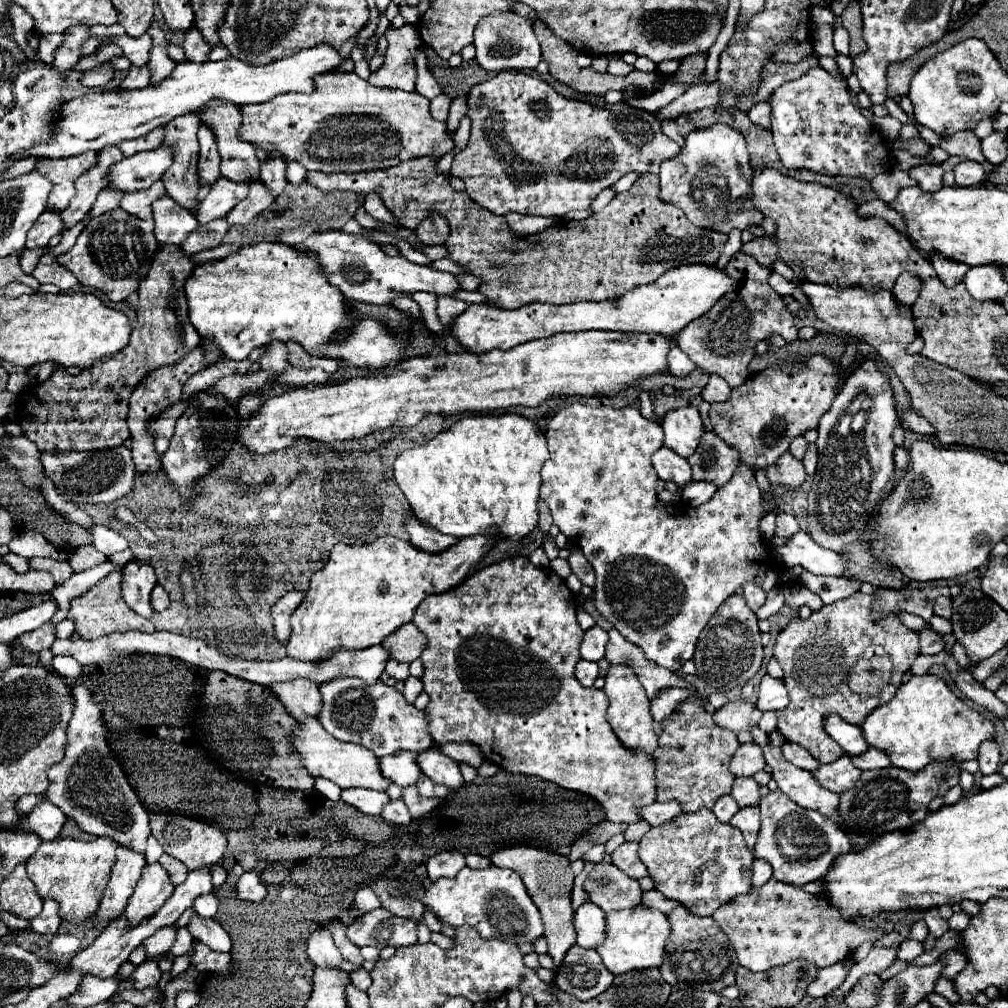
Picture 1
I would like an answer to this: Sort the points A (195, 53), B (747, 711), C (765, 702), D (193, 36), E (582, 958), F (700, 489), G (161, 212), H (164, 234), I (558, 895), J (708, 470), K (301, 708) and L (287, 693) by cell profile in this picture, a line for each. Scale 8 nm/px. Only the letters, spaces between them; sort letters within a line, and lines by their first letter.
A D
B
C
E
F
G H
I
J
K L

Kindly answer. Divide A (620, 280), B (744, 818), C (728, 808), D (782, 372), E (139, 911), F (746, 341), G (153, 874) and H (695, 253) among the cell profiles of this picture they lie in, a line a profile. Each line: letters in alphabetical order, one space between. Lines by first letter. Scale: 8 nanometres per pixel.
A H
B
C
D
E G
F

